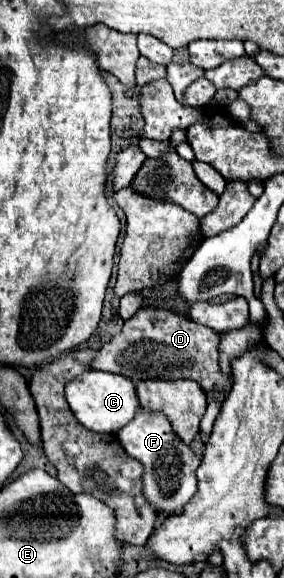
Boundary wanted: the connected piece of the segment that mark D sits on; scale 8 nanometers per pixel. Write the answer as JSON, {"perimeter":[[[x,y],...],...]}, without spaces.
{"perimeter":[[[147,306],[125,322],[121,334],[113,336],[103,348],[97,350],[95,358],[91,360],[91,368],[111,374],[125,374],[125,378],[131,380],[189,378],[195,380],[203,388],[203,392],[207,394],[217,392],[217,398],[209,398],[207,412],[201,418],[201,432],[211,434],[219,408],[233,386],[231,376],[225,376],[219,368],[219,350],[217,350],[219,340],[221,334],[217,330],[197,324],[185,314]]]}

